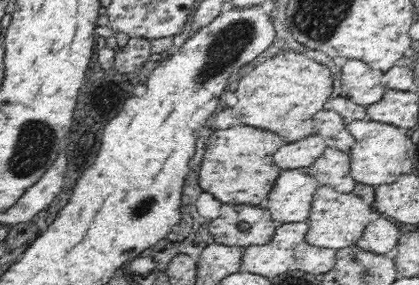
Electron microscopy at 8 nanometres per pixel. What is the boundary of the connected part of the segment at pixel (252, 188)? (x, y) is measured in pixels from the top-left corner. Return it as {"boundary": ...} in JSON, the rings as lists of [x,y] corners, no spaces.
{"boundary":[[[239,125],[217,129],[207,141],[207,151],[199,169],[198,185],[202,192],[211,193],[222,204],[258,206],[261,201],[268,199],[281,173],[281,169],[273,163],[273,153],[281,145],[285,143],[279,135],[257,127]]]}

